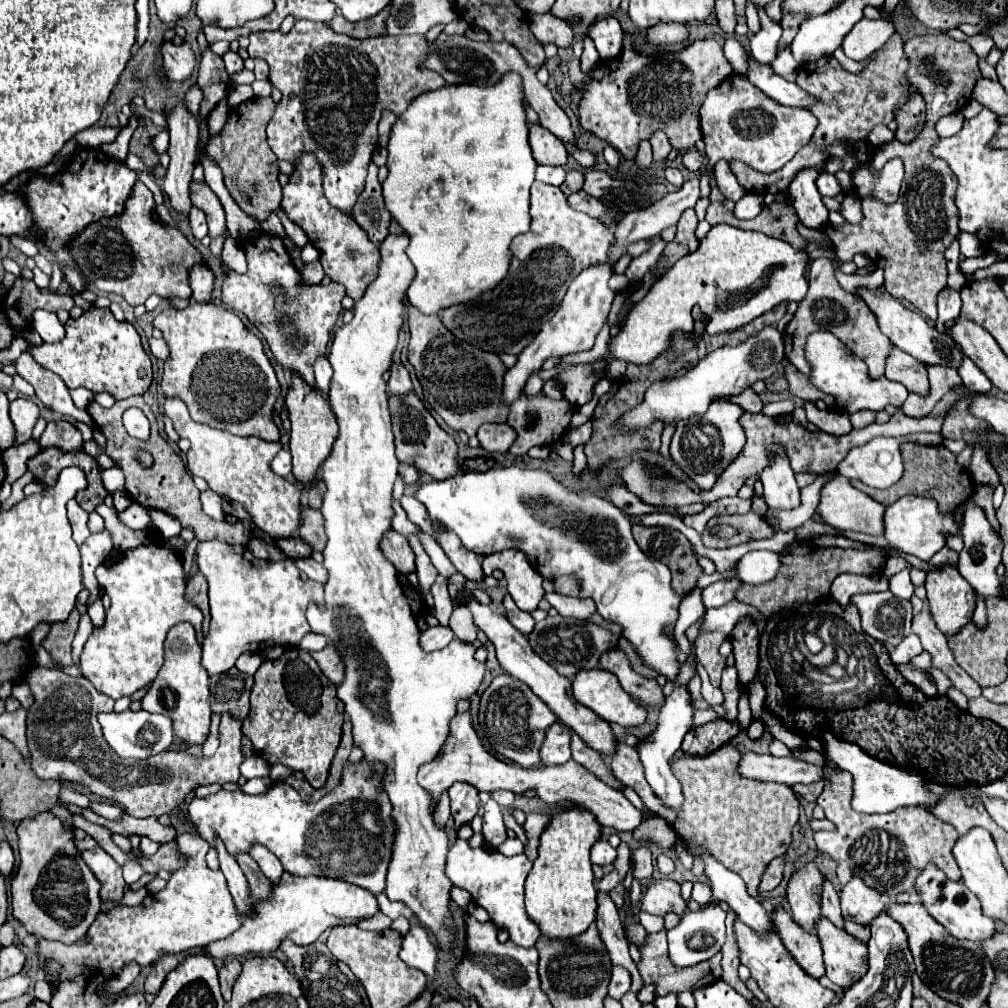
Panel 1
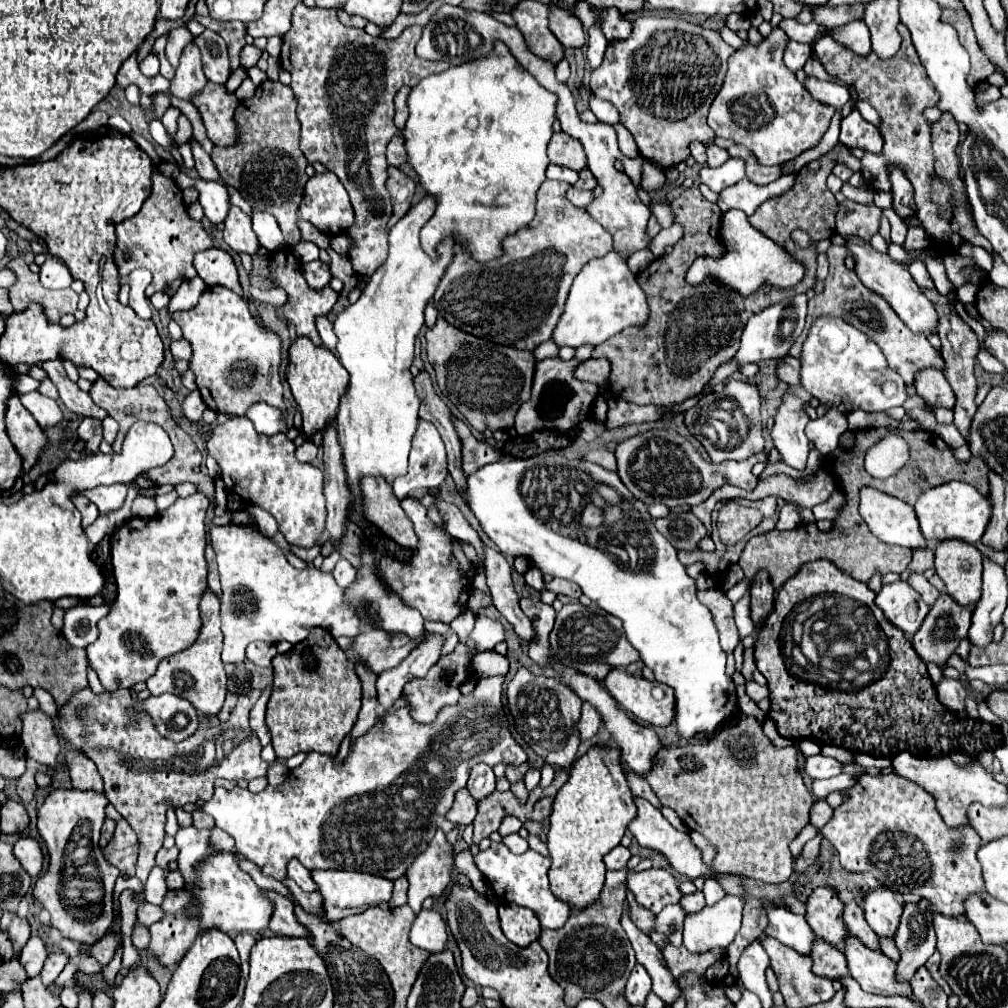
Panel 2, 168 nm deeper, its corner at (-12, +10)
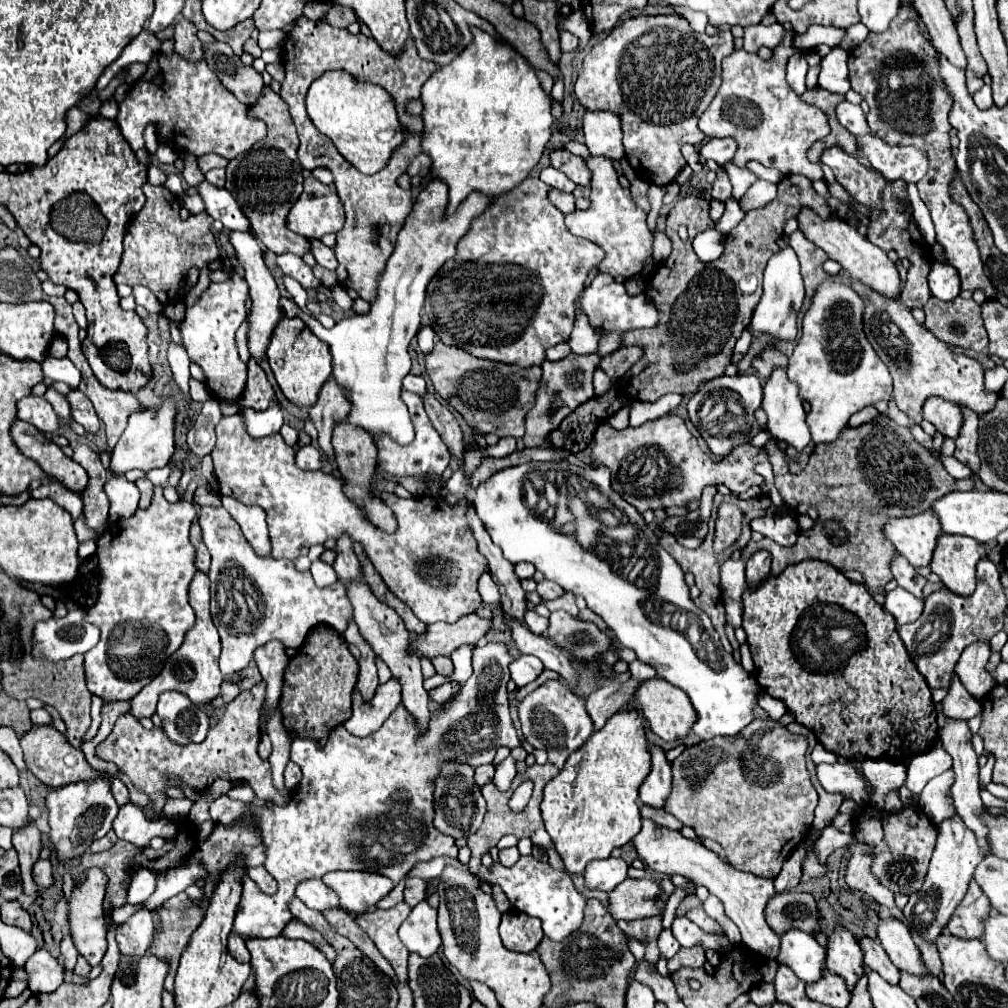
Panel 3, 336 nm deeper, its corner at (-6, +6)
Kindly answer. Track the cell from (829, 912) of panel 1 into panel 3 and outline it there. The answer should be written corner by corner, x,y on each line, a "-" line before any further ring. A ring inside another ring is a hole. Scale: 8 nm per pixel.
860,937
860,939
858,939
858,945
860,945
862,953
864,953
864,963
866,963
870,969
878,971
886,981
898,983
900,973
898,973
898,969
888,961
886,951
882,949
882,945
880,945
878,939

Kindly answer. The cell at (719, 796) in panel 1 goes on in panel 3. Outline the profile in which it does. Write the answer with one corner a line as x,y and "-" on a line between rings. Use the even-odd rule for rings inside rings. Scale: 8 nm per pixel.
754,719
738,735
716,737
688,747
670,763
672,791
666,797
664,809
684,825
692,827
698,837
718,841
724,847
726,859
734,869
748,871
764,879
774,879
780,873
788,853
802,843
806,829
810,831
814,805
818,803
818,795
810,783
804,763
806,747
806,737
790,735
778,721
772,719

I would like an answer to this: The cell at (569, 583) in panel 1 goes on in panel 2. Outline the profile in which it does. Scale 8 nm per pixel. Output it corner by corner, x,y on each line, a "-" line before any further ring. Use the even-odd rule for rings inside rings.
552,579
550,583
546,583
546,589
554,591
556,595
562,593
562,595
568,595
568,597
574,597
574,599
578,599
582,595
582,589
576,583
564,581
564,579

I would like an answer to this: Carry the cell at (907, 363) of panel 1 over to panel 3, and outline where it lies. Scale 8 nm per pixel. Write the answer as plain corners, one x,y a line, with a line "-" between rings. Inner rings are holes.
932,395
924,401
922,411
924,411
924,419
930,421
944,437
956,439
958,429
962,425
962,413
958,405

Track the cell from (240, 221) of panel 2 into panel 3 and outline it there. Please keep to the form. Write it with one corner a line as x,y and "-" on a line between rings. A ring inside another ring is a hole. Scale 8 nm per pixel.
230,231
228,235
228,241
232,243
234,251
236,251
236,259
240,263
240,267
244,269
244,279
250,287
250,297
252,297
252,315
250,315
250,331
248,331
248,349
250,349
250,355
256,357
256,359
262,359
264,353
266,353
266,347
268,347
268,341
270,341
270,335
278,323
278,319
282,317
282,311
280,311
280,305
278,305
278,299
280,299
280,293
278,293
278,287
276,287
276,281
274,277
270,275
270,271
266,269
264,261
262,261
262,249
258,245
258,241
246,233
246,231

